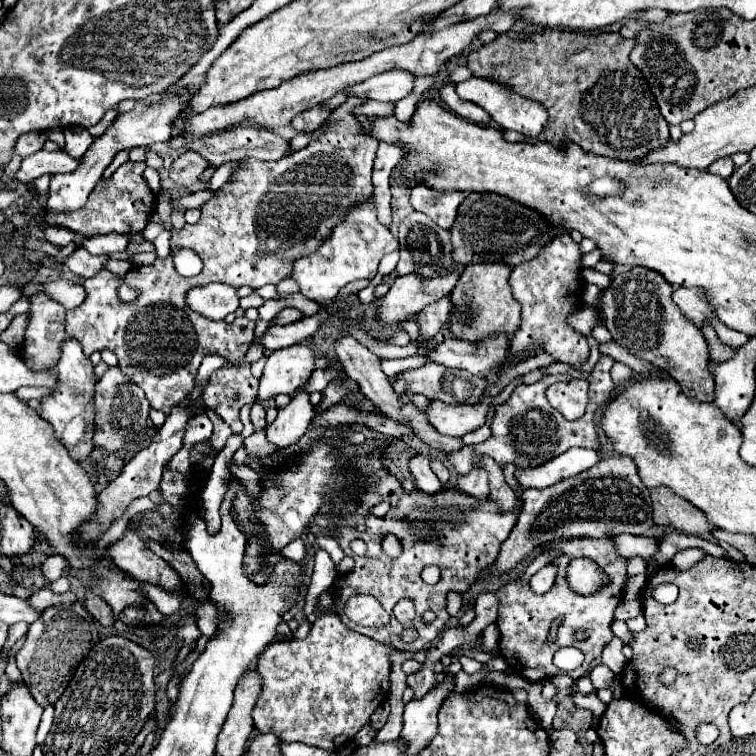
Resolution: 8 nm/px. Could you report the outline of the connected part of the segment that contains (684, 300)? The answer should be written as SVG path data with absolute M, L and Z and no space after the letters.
M677 288L673 292L673 302L679 306L679 310L691 318L699 328L703 328L707 322L707 316L715 316L711 306L707 304L705 292L699 288Z

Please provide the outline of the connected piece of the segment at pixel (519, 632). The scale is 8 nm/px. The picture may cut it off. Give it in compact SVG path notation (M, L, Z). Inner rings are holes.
M575 538L575 540L565 540L565 542L557 542L557 546L563 550L563 556L559 560L555 560L555 564L559 566L555 584L551 588L551 592L543 594L543 596L535 596L529 588L529 584L525 582L511 582L503 588L499 588L499 620L497 620L497 628L501 632L501 640L499 640L499 652L503 654L505 662L509 664L509 670L525 680L531 682L543 682L549 676L557 676L557 674L569 674L573 680L581 678L583 674L589 672L589 666L601 658L601 650L605 644L611 642L613 632L611 632L611 622L613 622L613 612L621 600L621 590L627 578L627 560L621 558L615 552L615 546L611 544L609 538ZM573 558L589 558L593 560L609 578L609 584L599 588L597 592L593 592L591 596L581 596L577 592L573 592L569 588L567 580L567 566ZM563 616L563 624L557 628L557 638L553 644L545 644L549 638L549 630L551 630L551 622L555 618ZM585 628L589 638L583 642L577 642L573 638L573 632ZM563 646L575 646L577 650L583 652L585 660L583 664L573 670L573 672L563 672L553 664L553 654L555 650L563 648Z

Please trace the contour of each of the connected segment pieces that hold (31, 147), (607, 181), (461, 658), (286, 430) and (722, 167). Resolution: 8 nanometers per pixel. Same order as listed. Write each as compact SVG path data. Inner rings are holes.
M27 132L27 134L19 136L17 146L15 146L15 154L19 154L21 158L31 156L43 148L45 140L47 140L45 132Z
M603 176L603 178L595 178L591 182L591 192L597 194L597 196L615 196L615 194L621 192L619 186L621 184L617 180L613 180L609 176Z
M458 655L458 661L462 665L463 671L468 674L473 674L484 668L484 664L477 662L476 660L469 658L465 655Z
M297 394L285 408L279 410L279 416L267 428L267 440L277 448L297 444L313 416L315 412L309 402L309 394Z
M723 158L723 160L715 160L715 164L711 164L711 168L707 168L711 174L721 176L723 180L729 180L733 174L733 160L731 158Z

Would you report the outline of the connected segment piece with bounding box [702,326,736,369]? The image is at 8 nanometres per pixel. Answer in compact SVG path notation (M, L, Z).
M711 326L705 327L702 332L709 346L711 369L715 364L724 362L735 354L736 349L722 343Z

